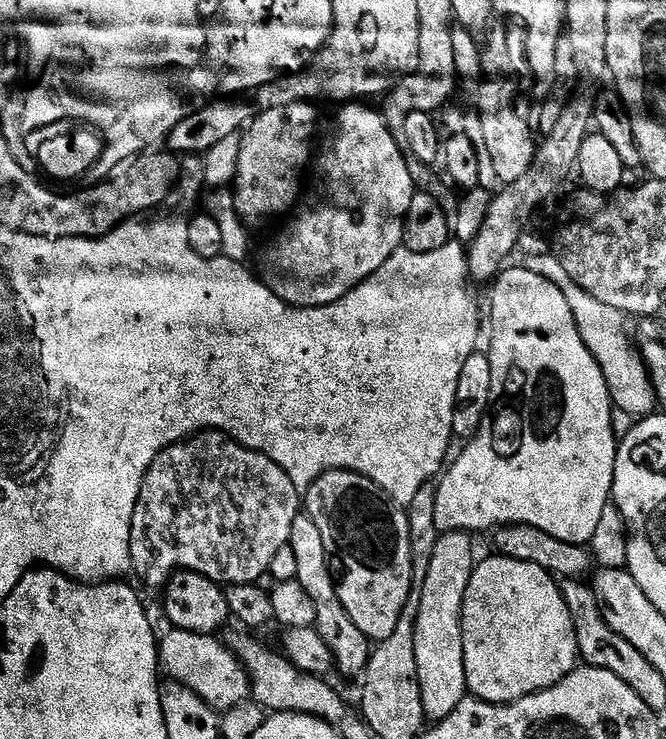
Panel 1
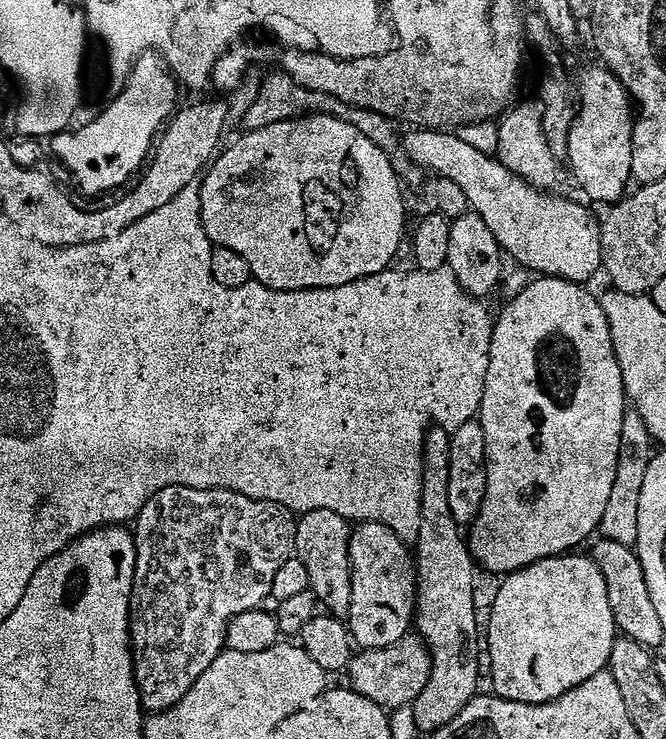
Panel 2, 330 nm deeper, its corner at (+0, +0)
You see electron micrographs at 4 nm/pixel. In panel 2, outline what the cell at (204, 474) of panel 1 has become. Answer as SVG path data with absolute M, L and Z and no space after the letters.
M182 485L173 488L164 488L141 510L140 515L134 521L134 535L136 537L136 573L134 574L134 586L132 587L132 619L130 631L132 634L132 665L134 666L134 678L140 691L140 702L144 705L145 713L155 714L165 712L182 698L210 670L210 666L221 652L225 651L228 643L228 627L238 614L246 614L250 610L260 608L263 600L271 597L274 586L274 574L282 567L282 562L293 559L296 550L296 522L297 517L280 504L268 504L265 500L251 500L250 497L242 495L241 492L231 492L225 488L184 488Z

